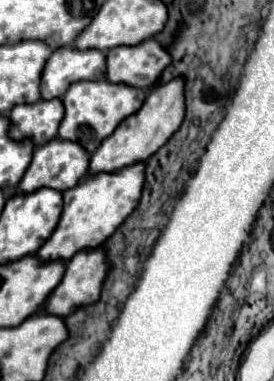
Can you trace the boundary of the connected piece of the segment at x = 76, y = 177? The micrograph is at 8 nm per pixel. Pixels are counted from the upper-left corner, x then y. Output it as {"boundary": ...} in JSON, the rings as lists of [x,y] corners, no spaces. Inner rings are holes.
{"boundary":[[[51,139],[49,143],[35,147],[33,151],[33,159],[29,169],[25,171],[23,179],[17,185],[19,193],[33,193],[37,189],[49,187],[55,191],[67,191],[71,187],[75,187],[83,175],[87,175],[87,167],[89,167],[89,153],[71,141],[61,141],[61,139]]]}

